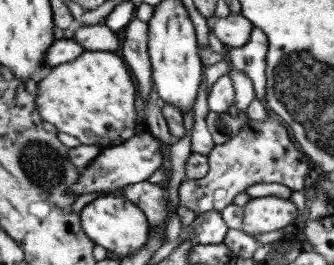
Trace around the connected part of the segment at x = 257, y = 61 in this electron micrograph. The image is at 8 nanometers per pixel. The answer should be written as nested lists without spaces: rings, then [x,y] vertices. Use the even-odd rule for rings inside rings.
[[[253,27],[248,41],[240,47],[231,47],[228,52],[231,67],[243,73],[250,81],[254,97],[262,101],[265,96],[265,55],[267,39],[260,29]]]

